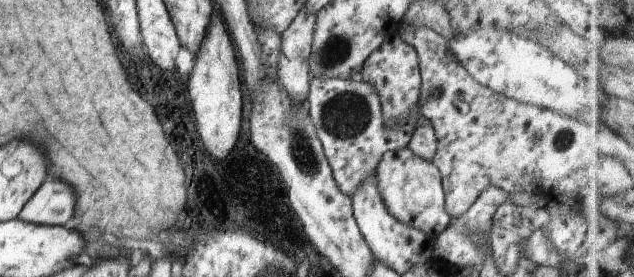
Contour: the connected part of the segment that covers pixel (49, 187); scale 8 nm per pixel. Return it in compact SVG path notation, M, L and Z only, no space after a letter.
M53 179L45 181L27 201L18 219L45 226L63 226L73 215L73 191L69 185Z

